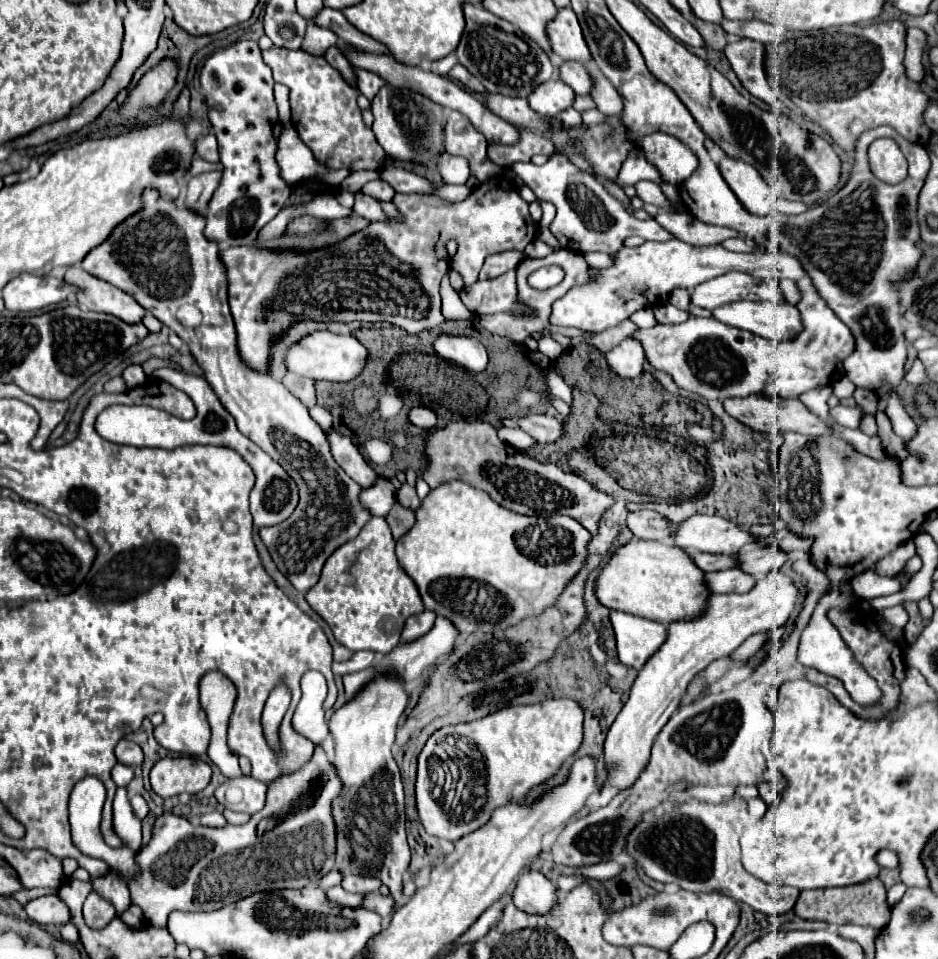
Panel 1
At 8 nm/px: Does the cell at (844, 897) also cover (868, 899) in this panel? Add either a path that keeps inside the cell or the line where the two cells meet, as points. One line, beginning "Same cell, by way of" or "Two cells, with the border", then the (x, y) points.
Same cell, by way of (854, 905)

